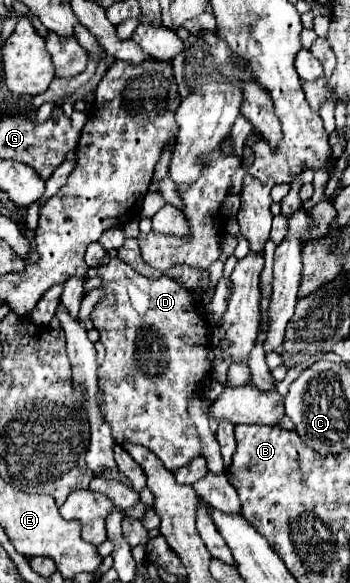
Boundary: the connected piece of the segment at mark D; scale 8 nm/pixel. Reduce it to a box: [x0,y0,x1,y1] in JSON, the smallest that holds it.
[91,257,213,471]

